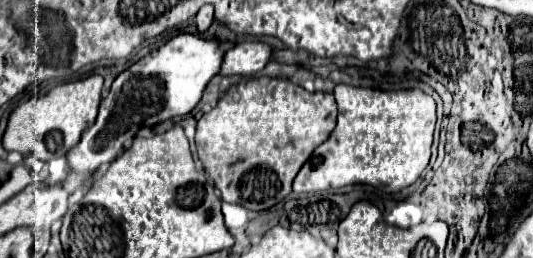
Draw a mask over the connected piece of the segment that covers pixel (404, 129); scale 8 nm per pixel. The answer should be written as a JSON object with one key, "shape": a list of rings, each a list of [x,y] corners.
{"shape":[[[335,86],[339,118],[333,134],[299,170],[293,192],[321,192],[349,184],[371,184],[387,194],[411,186],[427,168],[435,130],[435,100],[421,90],[381,92]]]}

